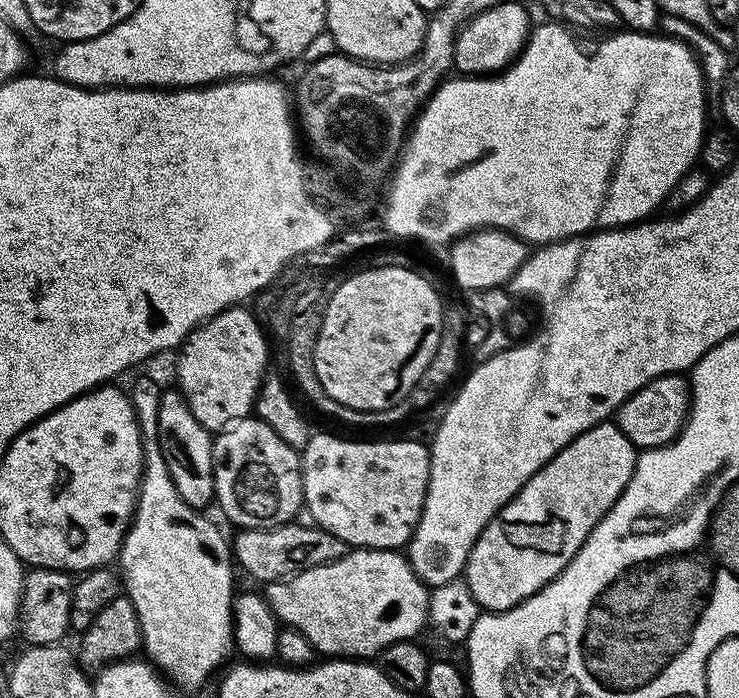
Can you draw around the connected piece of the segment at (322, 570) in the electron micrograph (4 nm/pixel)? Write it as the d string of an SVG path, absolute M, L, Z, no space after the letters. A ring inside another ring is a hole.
M358 548L326 566L314 566L297 576L276 580L267 585L262 594L281 625L306 634L321 657L376 658L394 642L419 637L419 632L428 624L429 591L429 585L418 578L408 563L407 555L396 550Z

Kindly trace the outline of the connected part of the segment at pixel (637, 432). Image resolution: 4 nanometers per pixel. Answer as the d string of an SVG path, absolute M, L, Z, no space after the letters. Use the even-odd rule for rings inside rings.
M683 375L659 376L646 382L646 386L642 386L637 392L630 394L630 398L620 403L620 409L614 413L614 423L638 450L661 448L664 444L671 444L684 431L684 424L688 421L688 410L691 407L692 390L689 381Z

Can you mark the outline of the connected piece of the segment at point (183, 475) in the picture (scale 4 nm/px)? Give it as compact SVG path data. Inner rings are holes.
M179 390L161 391L160 409L158 410L158 430L156 441L160 447L162 458L166 462L166 470L170 474L170 482L174 482L174 490L186 502L186 506L197 510L207 509L207 504L213 503L216 494L216 479L214 478L214 443L213 433L208 432L190 414L190 406L184 401Z

